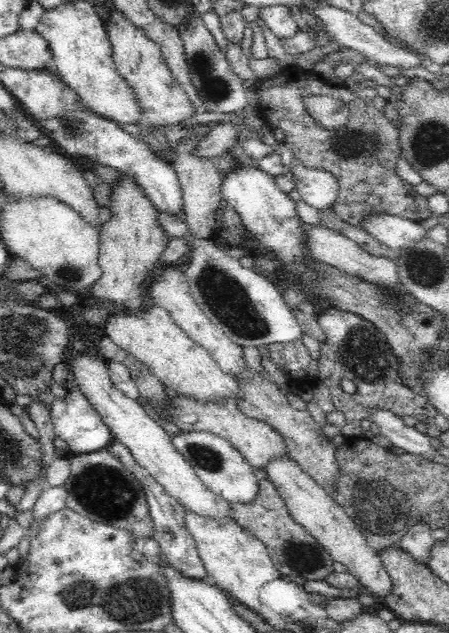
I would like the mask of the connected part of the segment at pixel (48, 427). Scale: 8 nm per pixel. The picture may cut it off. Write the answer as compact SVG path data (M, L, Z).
M32 401L24 408L26 410L26 415L36 424L38 428L40 437L38 442L42 446L42 468L46 470L52 461L57 456L57 450L54 447L54 425L52 423L52 416L50 413L50 408L46 407L46 404L41 401Z

